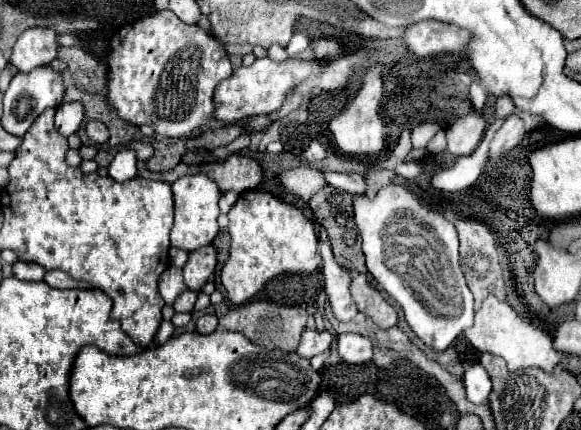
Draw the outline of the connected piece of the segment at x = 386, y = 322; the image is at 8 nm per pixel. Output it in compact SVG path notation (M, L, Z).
M347 270L347 272L351 274L351 296L353 296L355 304L357 304L357 310L363 312L369 320L373 320L379 328L383 328L383 330L393 328L393 326L397 324L397 312L395 312L395 308L393 308L375 288L371 288L371 286L367 284L365 276L361 276L361 274L357 274L357 272L351 272L351 270Z

